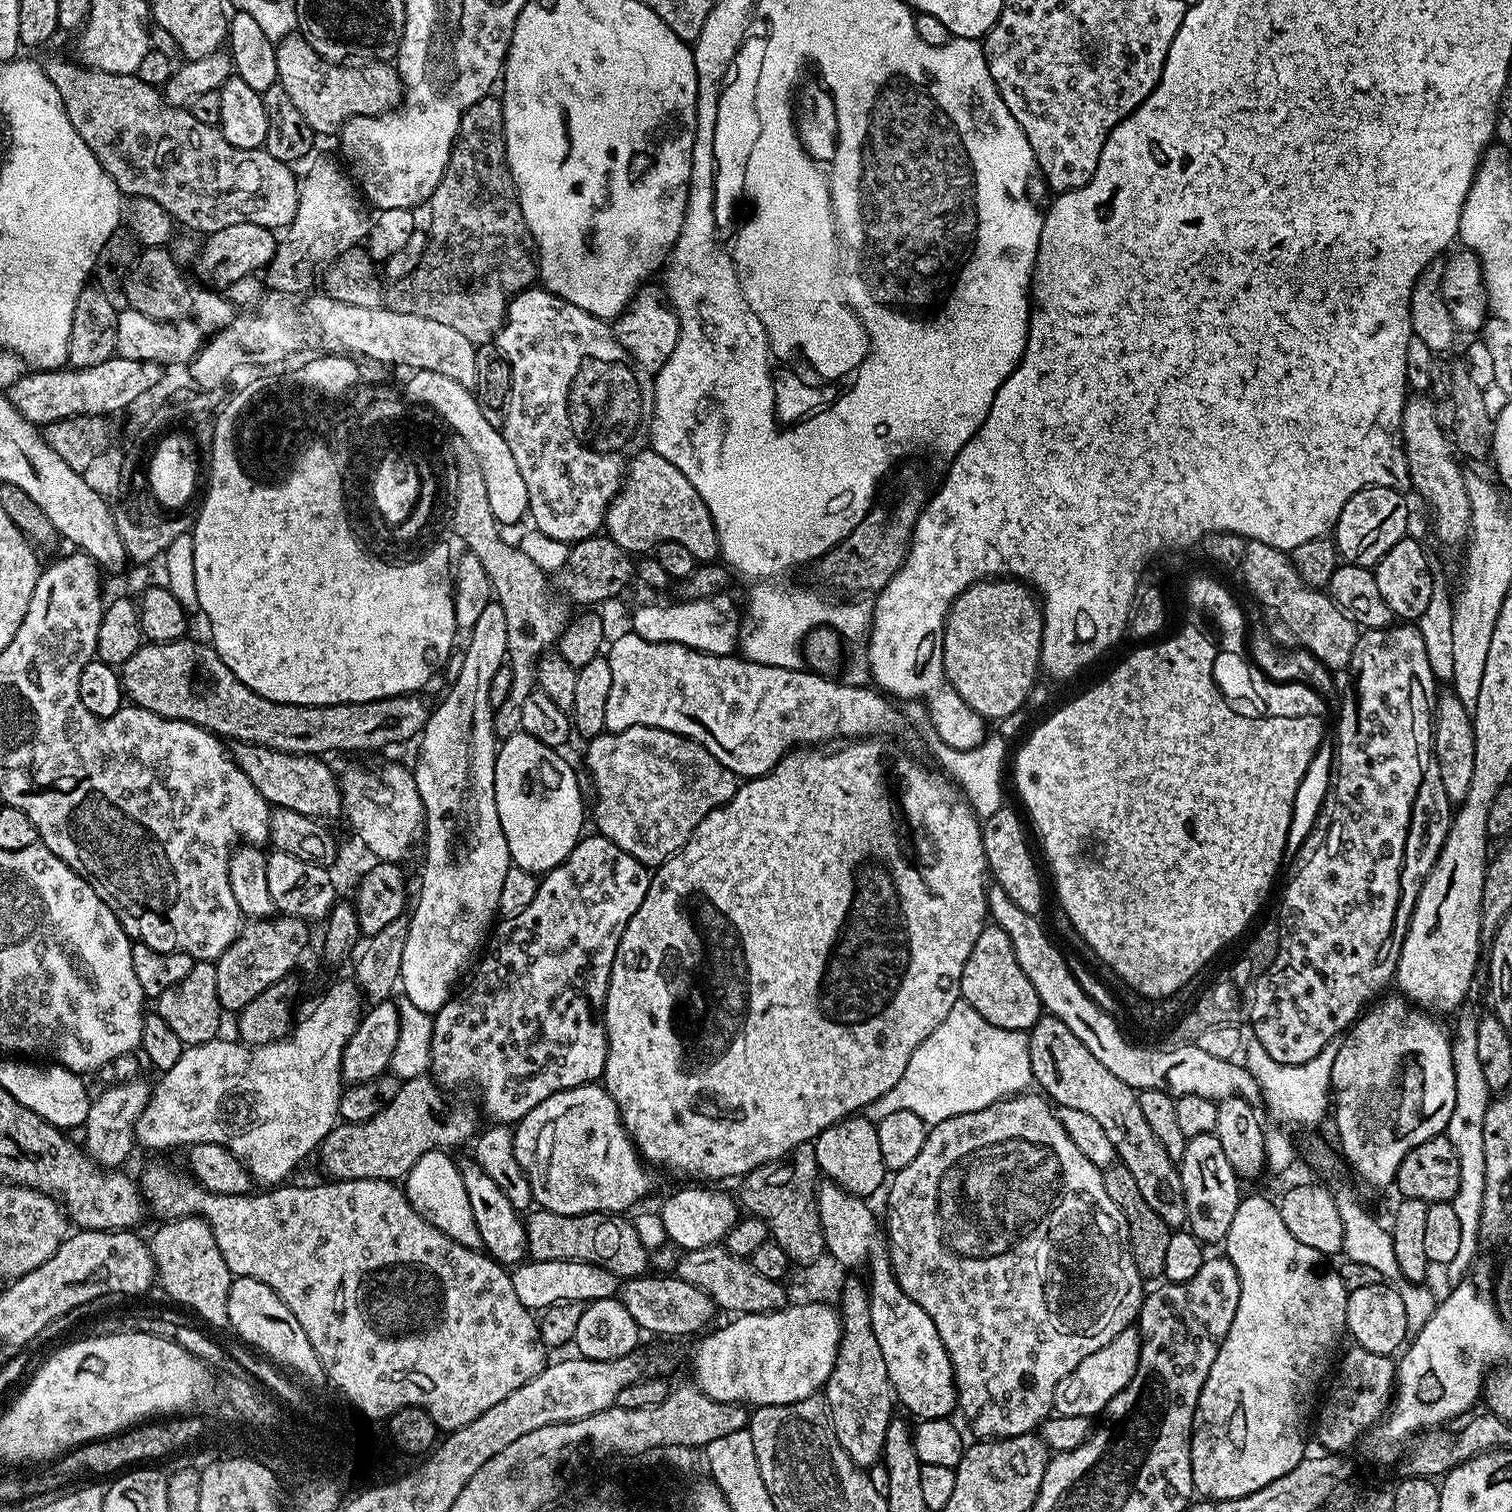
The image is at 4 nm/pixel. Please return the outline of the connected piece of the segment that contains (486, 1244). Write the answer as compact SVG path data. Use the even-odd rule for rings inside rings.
M461 1159L459 1165L462 1186L466 1186L466 1198L470 1198L470 1210L474 1210L474 1222L478 1226L483 1251L497 1264L515 1266L521 1263L528 1256L528 1239L521 1213L516 1211L510 1198L502 1190L502 1186L498 1186L498 1182L494 1182L494 1178L490 1178L490 1174L486 1174L486 1170L482 1170L482 1166L478 1166L475 1159Z

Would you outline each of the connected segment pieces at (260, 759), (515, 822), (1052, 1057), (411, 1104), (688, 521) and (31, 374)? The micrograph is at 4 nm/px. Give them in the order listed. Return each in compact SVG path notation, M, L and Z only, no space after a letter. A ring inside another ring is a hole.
M241 740L231 745L230 751L242 774L250 778L254 790L258 790L258 794L262 794L272 808L298 810L298 814L311 816L321 822L328 822L331 816L341 815L344 803L340 797L340 782L337 773L332 773L327 759L279 752Z
M521 730L511 736L509 740L503 741L499 745L496 754L496 769L494 770L494 798L498 806L498 822L502 822L502 834L506 834L506 846L508 852L512 856L512 864L517 868L526 870L527 872L535 872L543 874L549 872L552 868L558 867L564 860L568 859L570 853L574 850L574 846L580 839L584 828L584 796L580 793L580 784L576 781L576 772L559 756L560 752L557 749L550 747L550 745L543 744L538 738L528 735Z
M1040 1015L1038 1022L1028 1032L1028 1049L1030 1050L1032 1078L1037 1085L1040 1083L1039 1091L1053 1105L1070 1107L1090 1114L1110 1138L1119 1163L1124 1164L1126 1170L1130 1170L1138 1190L1142 1193L1142 1198L1146 1198L1146 1203L1158 1213L1158 1218L1162 1218L1162 1222L1166 1222L1173 1230L1183 1229L1187 1225L1188 1215L1180 1170L1177 1161L1172 1160L1170 1154L1166 1154L1166 1150L1162 1150L1162 1142L1154 1138L1154 1130L1150 1130L1150 1126L1146 1123L1146 1118L1142 1114L1142 1106L1138 1106L1137 1089L1122 1082L1122 1078L1114 1078L1114 1074L1110 1074L1110 1070L1106 1070L1106 1066L1102 1066L1102 1062L1098 1062L1098 1058L1094 1058L1094 1054L1090 1054L1090 1050L1086 1050L1086 1046L1082 1046L1078 1038L1074 1038L1074 1033L1066 1027L1066 1022L1062 1022L1056 1016Z
M427 1075L416 1077L413 1080L405 1080L401 1083L398 1094L374 1118L370 1118L361 1124L347 1122L337 1123L335 1128L326 1134L326 1138L320 1144L318 1157L324 1167L325 1177L332 1180L390 1180L400 1182L407 1177L409 1170L422 1158L422 1154L432 1154L441 1150L453 1150L459 1144L464 1144L477 1135L476 1112L468 1104L460 1100L448 1100L449 1093L441 1088L435 1080Z
M651 450L633 456L628 464L620 489L604 515L603 531L630 554L651 553L657 544L671 540L686 546L697 562L715 561L720 551L710 510L706 510L698 490L690 486L690 478L674 462L666 462L662 454Z
M122 355L111 356L106 362L98 362L98 366L89 368L73 368L65 366L51 370L28 370L6 389L8 400L16 407L18 414L31 424L45 426L62 419L74 418L78 415L100 415L111 417L112 412L124 412L130 409L134 400L145 393L151 385L157 384L162 377L163 367L153 360L135 360Z

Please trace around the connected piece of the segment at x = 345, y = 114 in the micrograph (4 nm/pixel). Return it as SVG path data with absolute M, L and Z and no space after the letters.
M291 34L276 44L277 81L290 94L294 106L310 122L313 133L335 137L351 116L380 116L400 107L404 83L388 62L352 62L323 60L305 42L303 36Z

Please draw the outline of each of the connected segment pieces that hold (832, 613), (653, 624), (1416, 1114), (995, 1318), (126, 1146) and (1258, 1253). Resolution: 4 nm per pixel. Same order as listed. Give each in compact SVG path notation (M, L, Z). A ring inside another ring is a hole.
M784 584L777 588L752 588L748 592L748 608L752 616L746 617L740 624L739 655L766 666L799 669L804 639L813 628L834 628L845 641L856 640L860 635L861 639L872 623L872 608L864 602L844 603L848 604L831 604L816 592L787 588Z
M723 591L704 599L685 599L676 604L642 606L632 616L631 631L648 642L685 645L712 656L733 655L738 642L738 614L728 595L729 593Z
M1377 999L1343 1037L1331 1085L1340 1148L1353 1170L1372 1188L1389 1187L1402 1158L1414 1146L1441 1135L1454 1114L1449 1029L1447 1032L1431 1011L1409 1006L1403 999L1384 999Z
M1028 1095L1001 1098L982 1110L951 1116L931 1125L922 1150L918 1150L918 1158L914 1158L910 1166L899 1169L886 1188L886 1239L898 1286L902 1286L905 1296L918 1302L918 1306L930 1314L938 1330L938 1338L942 1338L950 1354L956 1375L959 1411L976 1416L972 1420L972 1428L980 1438L1027 1436L1039 1429L1053 1411L1052 1399L1058 1382L1062 1382L1062 1378L1066 1378L1066 1374L1070 1374L1070 1370L1074 1370L1082 1358L1094 1354L1094 1350L1102 1350L1102 1346L1122 1334L1122 1330L1133 1327L1146 1295L1145 1281L1134 1266L1134 1258L1130 1254L1126 1218L1119 1206L1110 1199L1110 1194L1106 1194L1103 1171L1074 1146L1053 1105L1043 1095Z
M130 1080L106 1089L89 1103L87 1118L83 1122L88 1133L84 1148L99 1167L116 1170L124 1166L123 1163L129 1158L132 1148L135 1149L137 1120L149 1101L151 1089L151 1085L142 1080Z
M1245 1195L1241 1199L1238 1210L1234 1210L1234 1222L1230 1222L1230 1230L1226 1238L1222 1241L1223 1255L1238 1270L1240 1275L1240 1293L1238 1294L1238 1310L1234 1314L1234 1322L1230 1322L1228 1337L1222 1342L1218 1350L1218 1358L1214 1358L1214 1366L1210 1366L1210 1374L1206 1374L1206 1382L1198 1394L1196 1403L1196 1413L1192 1419L1192 1449L1190 1458L1192 1459L1192 1486L1195 1495L1209 1500L1233 1500L1242 1498L1254 1490L1262 1490L1274 1478L1282 1478L1298 1462L1304 1459L1306 1449L1304 1449L1304 1431L1309 1431L1310 1417L1314 1412L1312 1399L1316 1396L1316 1391L1320 1388L1320 1383L1324 1380L1324 1375L1328 1372L1328 1363L1332 1360L1332 1344L1340 1340L1340 1335L1345 1335L1348 1323L1346 1322L1346 1302L1348 1301L1348 1291L1342 1284L1335 1267L1327 1268L1325 1257L1320 1255L1314 1246L1306 1246L1303 1242L1298 1242L1294 1234L1290 1234L1290 1229L1286 1222L1282 1222L1282 1214L1275 1203L1272 1204L1264 1196Z

